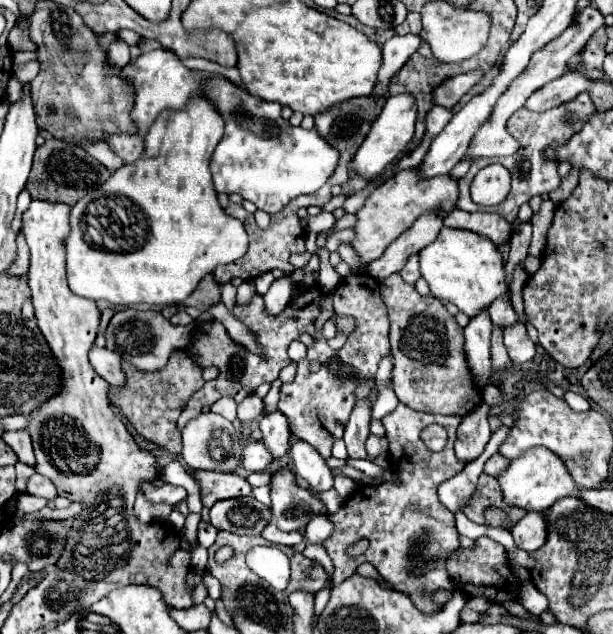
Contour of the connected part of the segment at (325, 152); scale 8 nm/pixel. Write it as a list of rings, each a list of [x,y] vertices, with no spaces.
[[[158,49],[142,53],[122,67],[122,77],[134,89],[132,121],[136,125],[136,133],[112,135],[106,137],[106,143],[124,163],[140,159],[148,129],[162,111],[184,109],[188,99],[198,95],[210,101],[224,119],[224,137],[216,145],[210,161],[210,171],[218,193],[240,193],[258,209],[278,213],[294,197],[318,191],[338,165],[338,151],[332,149],[318,133],[292,127],[280,115],[280,105],[260,101],[260,97],[252,97],[244,87],[220,75],[188,69],[172,51]]]

